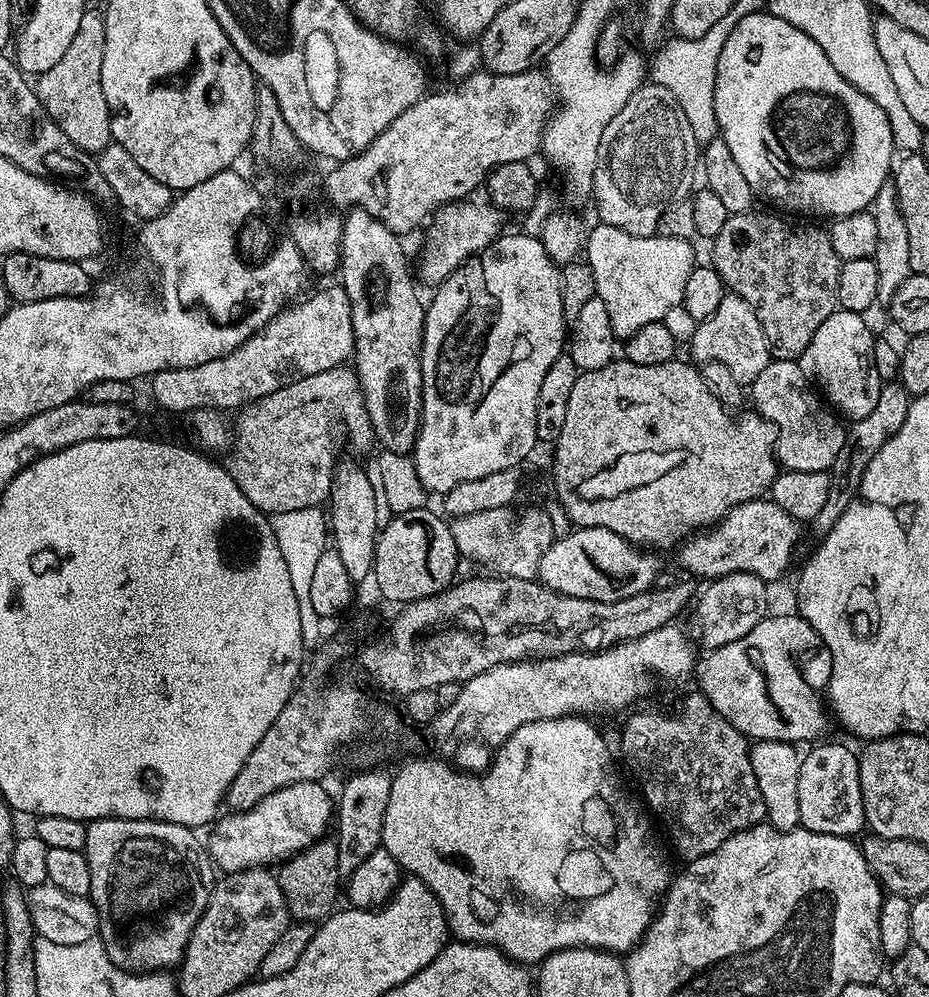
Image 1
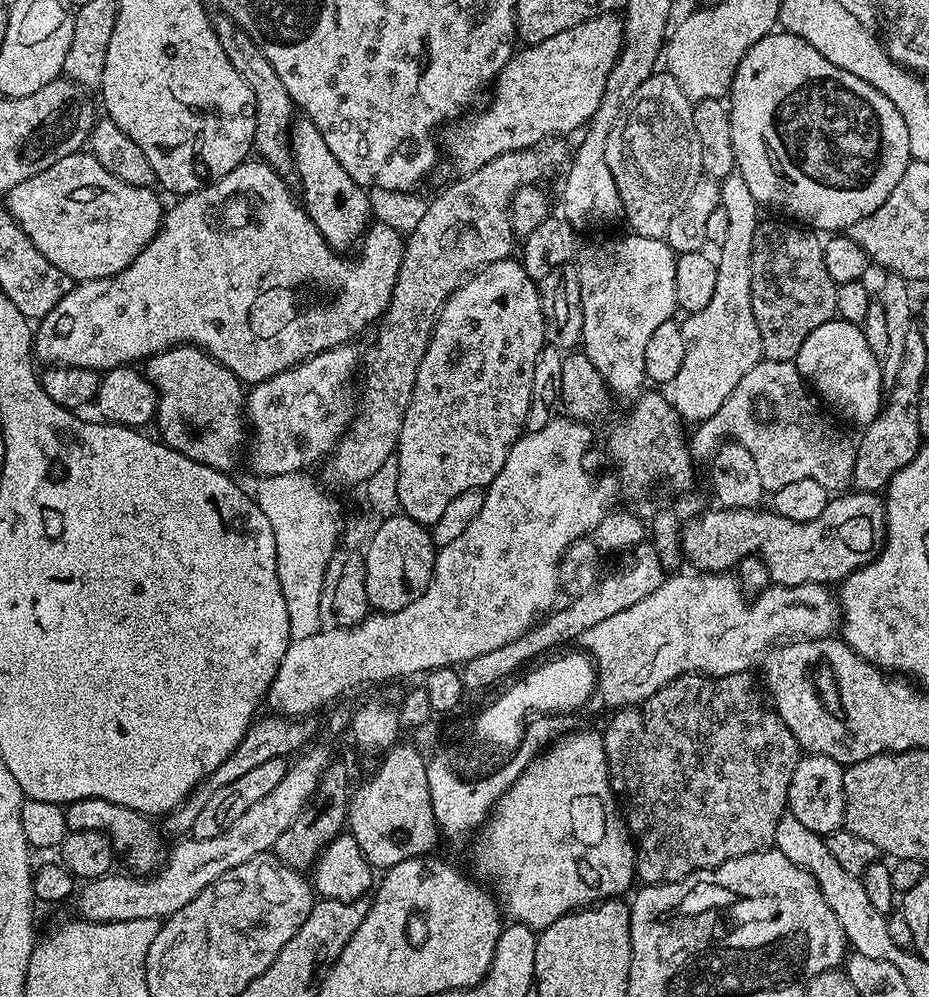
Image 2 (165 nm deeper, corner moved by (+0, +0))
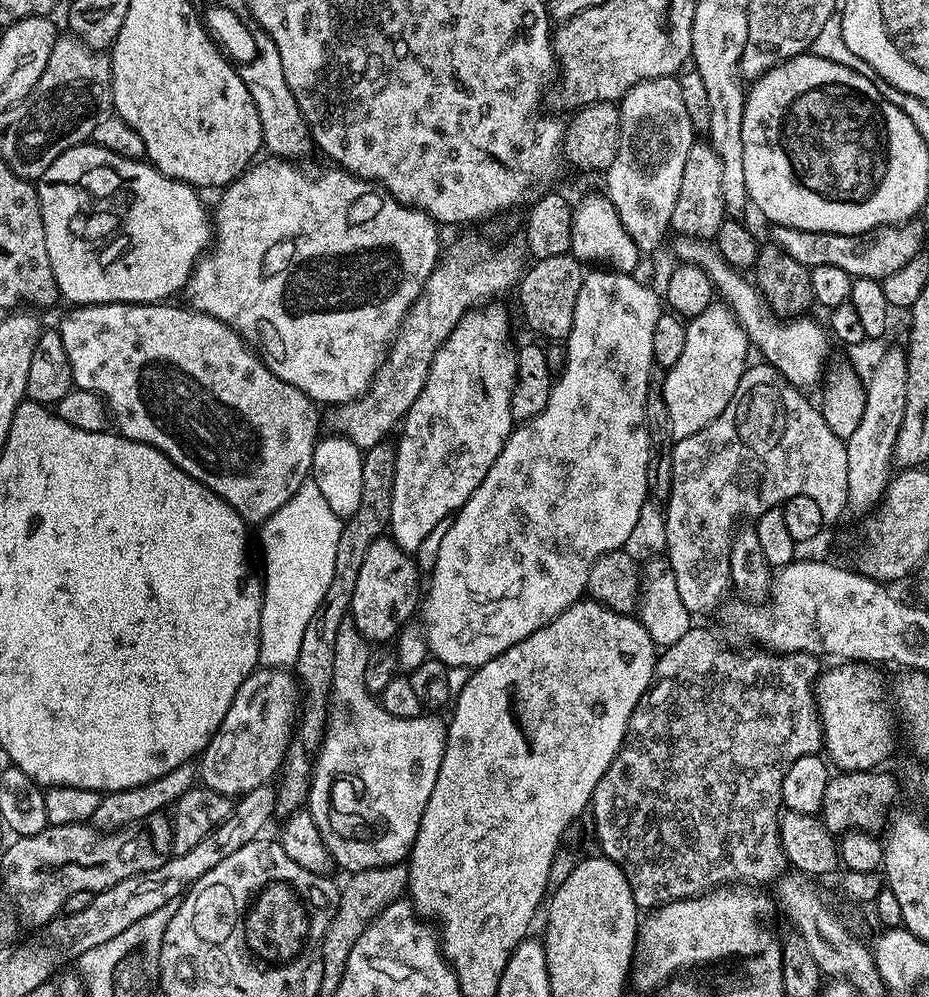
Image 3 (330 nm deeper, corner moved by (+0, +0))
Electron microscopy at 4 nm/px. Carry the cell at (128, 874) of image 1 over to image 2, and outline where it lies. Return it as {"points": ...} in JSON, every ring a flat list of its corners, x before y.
{"points":[[82,798,64,808,66,826,71,831,98,830,108,835,108,841,117,853,124,852,132,863,131,871,136,874,152,874,163,865,166,859,166,844,160,841,160,832,145,813,135,812,126,806,106,802,102,798]]}

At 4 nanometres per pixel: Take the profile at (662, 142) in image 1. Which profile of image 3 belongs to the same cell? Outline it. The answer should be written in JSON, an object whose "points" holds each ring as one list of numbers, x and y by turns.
{"points":[[658,77,638,83,629,90,628,93,619,101,620,109,620,142,618,152,613,160,608,161,608,170,603,173,602,180,608,189,606,195,609,202,614,206,614,210,618,212,618,218,622,222,622,226,626,230,626,234,630,234,630,238,634,238,634,242,640,247,641,253,648,254,651,248,656,248,660,244,660,239,664,234,668,234,672,226,672,215,674,214,674,202,678,199,678,186,682,182,682,170,686,167,686,154,690,154,690,148,696,142,696,133,690,126,689,114,686,113,686,106,682,103,682,94,680,83,675,77]]}

